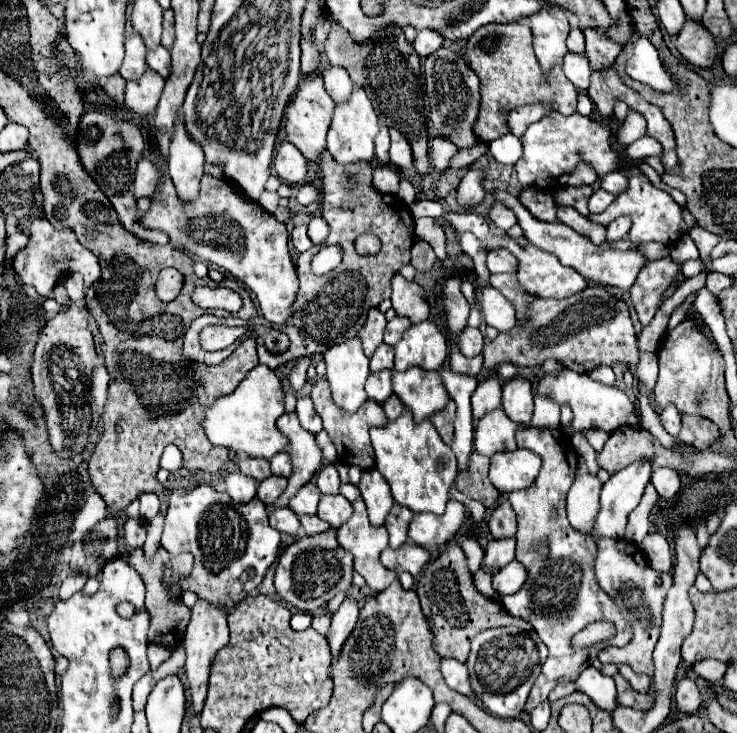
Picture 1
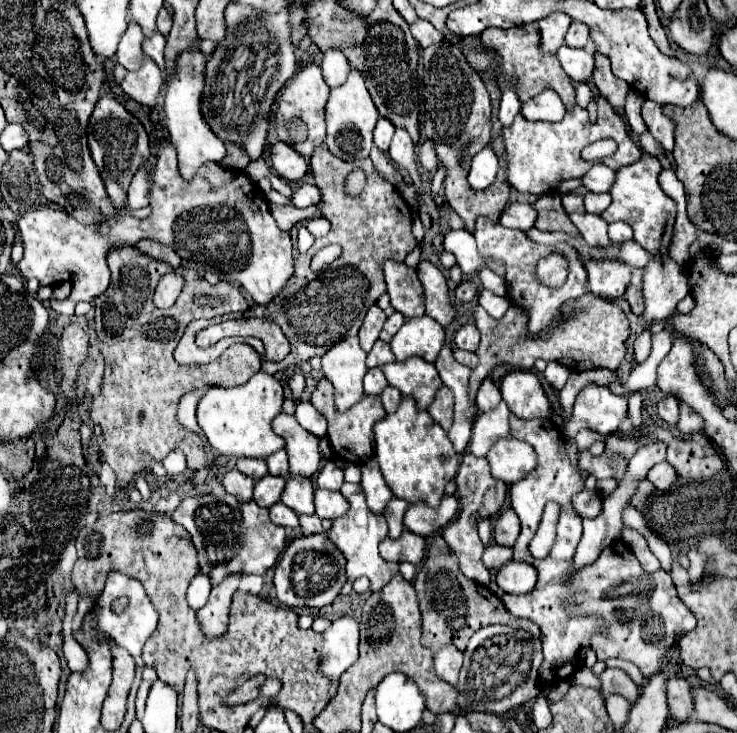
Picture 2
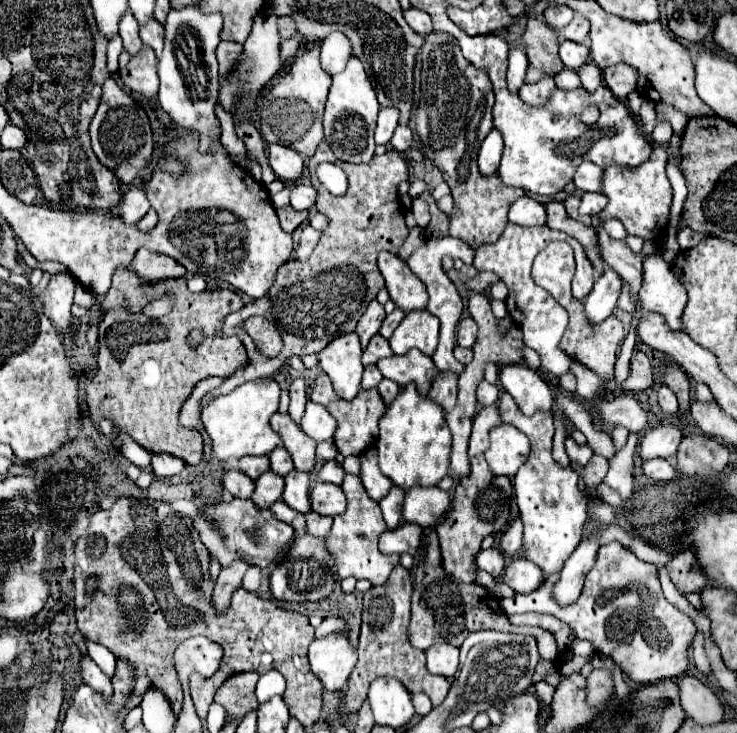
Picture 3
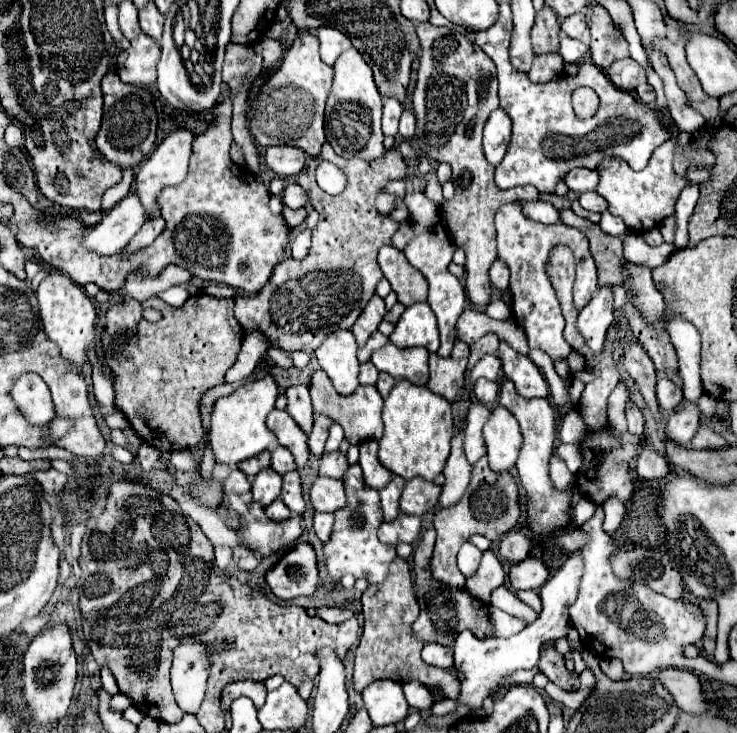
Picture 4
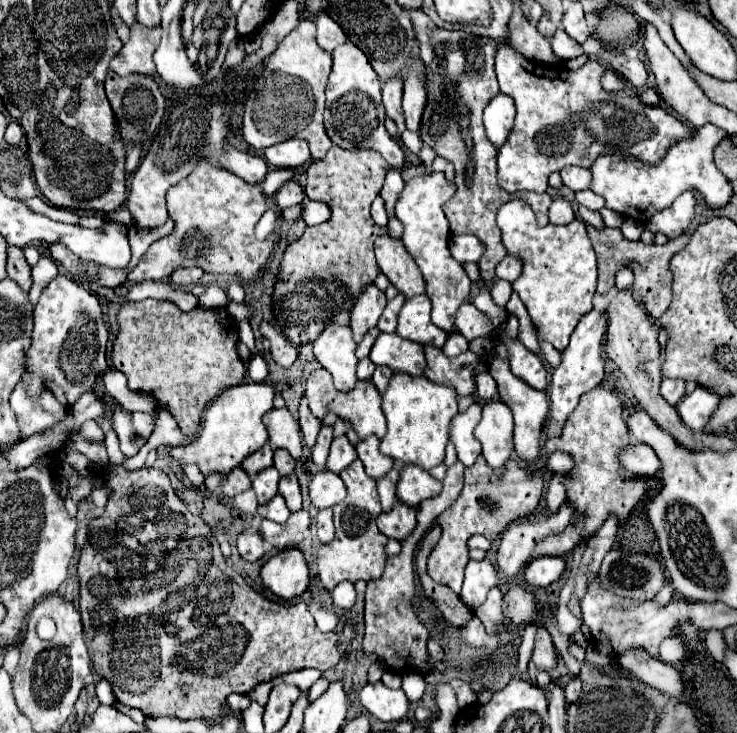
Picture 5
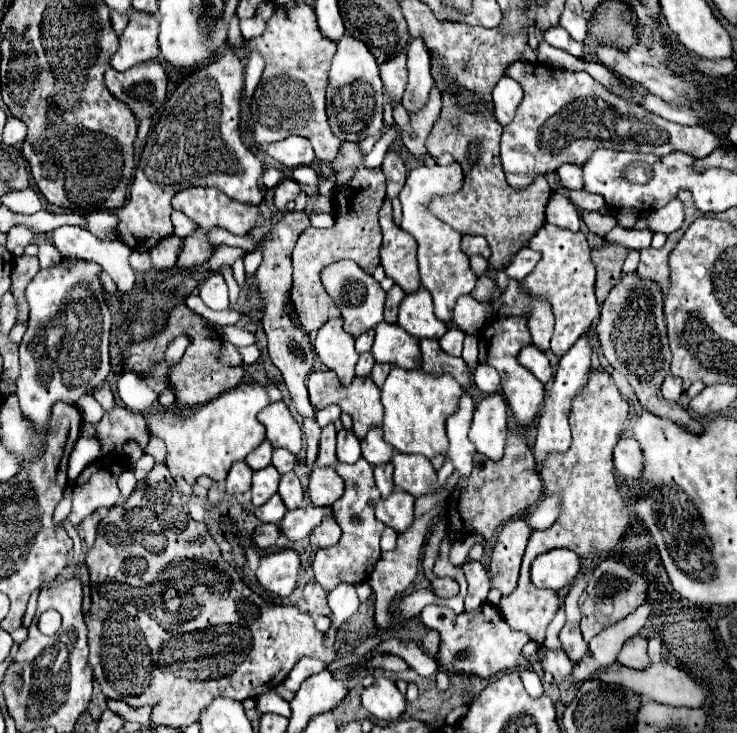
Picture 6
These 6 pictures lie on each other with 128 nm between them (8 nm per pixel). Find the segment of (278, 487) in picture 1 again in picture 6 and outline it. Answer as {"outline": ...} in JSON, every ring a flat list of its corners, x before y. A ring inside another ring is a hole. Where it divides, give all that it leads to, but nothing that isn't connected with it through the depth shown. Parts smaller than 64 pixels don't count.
{"outline":[[274,466,256,470,252,478,252,504,262,506,264,502,268,502,268,498,272,498,278,492,278,482,280,474]]}

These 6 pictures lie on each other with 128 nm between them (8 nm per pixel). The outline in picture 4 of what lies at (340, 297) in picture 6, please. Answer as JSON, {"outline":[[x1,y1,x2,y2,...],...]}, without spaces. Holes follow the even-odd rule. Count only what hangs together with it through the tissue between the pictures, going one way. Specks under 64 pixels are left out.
{"outline":[[372,296,372,300,368,302,368,306,362,310,362,314,358,316,358,320,356,320,356,324,352,326,352,334,356,336,356,342,358,342,358,346,364,346,366,344,366,340,368,340,368,336,372,334,372,332,376,332,378,330,378,324,382,322,382,318,384,318,384,314,386,314,386,306,384,306,384,300,380,298,380,296]]}

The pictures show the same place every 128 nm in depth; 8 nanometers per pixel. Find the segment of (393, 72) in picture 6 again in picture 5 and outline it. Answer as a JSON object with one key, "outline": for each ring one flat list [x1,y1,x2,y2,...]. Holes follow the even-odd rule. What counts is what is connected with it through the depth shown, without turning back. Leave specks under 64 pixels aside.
{"outline":[[402,74,390,78,382,84,382,102,386,108,386,116,396,122,398,134,402,134,406,130,404,114,402,114,402,88,404,88]]}

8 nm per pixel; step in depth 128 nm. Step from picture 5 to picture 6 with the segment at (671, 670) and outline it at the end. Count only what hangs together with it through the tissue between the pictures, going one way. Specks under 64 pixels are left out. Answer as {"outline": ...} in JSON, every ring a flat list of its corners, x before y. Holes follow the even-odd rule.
{"outline":[[636,634,630,640,626,640,624,646,622,646,622,650,618,652,618,662,622,666,636,668,636,670,646,668,650,664,650,656,646,652,646,638,642,638,640,634]]}

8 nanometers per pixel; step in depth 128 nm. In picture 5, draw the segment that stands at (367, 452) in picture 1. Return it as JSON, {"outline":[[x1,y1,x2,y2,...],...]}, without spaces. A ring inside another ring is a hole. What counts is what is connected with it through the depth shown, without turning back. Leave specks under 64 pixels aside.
{"outline":[[318,368,318,370,308,374,304,396,308,398,308,406,310,406,314,416,322,418,326,412,334,412,340,418,348,418,354,424,354,430,356,430,360,440,364,440,364,438,368,438,372,434,378,436,378,438,382,438,386,434,386,416,384,416,384,412,380,408,382,396,380,396,380,392,376,390,376,386,370,380,358,380,356,386,350,392,340,392,340,390,334,388,332,376,324,368]]}

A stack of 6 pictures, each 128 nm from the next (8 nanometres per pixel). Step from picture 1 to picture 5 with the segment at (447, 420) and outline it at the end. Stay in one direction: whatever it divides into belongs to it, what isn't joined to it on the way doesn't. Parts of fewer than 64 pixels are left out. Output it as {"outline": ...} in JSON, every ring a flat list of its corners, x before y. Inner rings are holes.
{"outline":[[424,346,426,352,426,370,424,376,438,384,450,384,460,396,470,396,474,392,474,370,480,362,480,356,474,352,464,352,456,358,444,356,440,348]]}

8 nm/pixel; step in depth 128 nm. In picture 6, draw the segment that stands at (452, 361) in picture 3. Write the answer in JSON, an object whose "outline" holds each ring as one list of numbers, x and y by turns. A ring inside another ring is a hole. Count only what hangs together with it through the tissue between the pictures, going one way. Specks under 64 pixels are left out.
{"outline":[[450,164,450,166,418,166,408,174,406,186,400,192,400,202,402,202,402,228,406,232,410,232,416,242,418,242,418,264,420,264,420,278,422,278,422,286,432,294,434,298,434,314,442,320,442,322,450,322,452,320,452,308,458,296,462,294,470,294,474,290,474,284,478,280,478,276,472,272,470,268,470,258,468,254,462,250,462,234,456,232,454,228,450,228,448,224,436,220,426,208,424,204,428,202,428,196,434,194,444,194,444,192,454,192,460,190,464,184,464,176,462,176,462,168,460,164]]}

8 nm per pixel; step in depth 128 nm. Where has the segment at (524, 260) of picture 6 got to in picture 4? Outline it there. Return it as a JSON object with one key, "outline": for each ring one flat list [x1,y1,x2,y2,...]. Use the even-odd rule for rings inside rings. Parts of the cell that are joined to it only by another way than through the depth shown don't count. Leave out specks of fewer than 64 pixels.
{"outline":[[496,260,490,268,490,282,498,288,498,290,506,290,508,288,508,280,510,280,510,272,506,264,500,264,500,260]]}

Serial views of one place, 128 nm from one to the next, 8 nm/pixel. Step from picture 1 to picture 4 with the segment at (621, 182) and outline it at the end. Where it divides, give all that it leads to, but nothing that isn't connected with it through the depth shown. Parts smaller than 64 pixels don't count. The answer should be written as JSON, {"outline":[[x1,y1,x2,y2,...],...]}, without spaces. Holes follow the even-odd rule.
{"outline":[[572,168,572,172,568,172,568,176,564,178,564,182,568,184,568,188,576,194,594,190,598,184,598,172,596,170,588,170,588,168]]}

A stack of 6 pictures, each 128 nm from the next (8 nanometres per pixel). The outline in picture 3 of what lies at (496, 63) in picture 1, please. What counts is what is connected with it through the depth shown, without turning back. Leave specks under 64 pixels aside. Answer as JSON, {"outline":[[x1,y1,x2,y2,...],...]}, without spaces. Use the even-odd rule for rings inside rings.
{"outline":[[542,18,528,20,522,42,526,44,526,54,530,60,526,82,536,82,542,74,554,76,564,68,558,58,558,32,552,32,552,28,548,28]]}

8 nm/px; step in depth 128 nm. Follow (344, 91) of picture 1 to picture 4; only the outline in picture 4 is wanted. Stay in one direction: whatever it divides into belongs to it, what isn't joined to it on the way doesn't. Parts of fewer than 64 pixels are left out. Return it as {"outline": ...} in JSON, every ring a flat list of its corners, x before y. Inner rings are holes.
{"outline":[[320,26,316,28,316,36,320,40,320,56,326,64,334,64,336,58,348,50,352,44,348,40,348,36,344,36,342,32,338,32,336,28,328,28,328,26]]}

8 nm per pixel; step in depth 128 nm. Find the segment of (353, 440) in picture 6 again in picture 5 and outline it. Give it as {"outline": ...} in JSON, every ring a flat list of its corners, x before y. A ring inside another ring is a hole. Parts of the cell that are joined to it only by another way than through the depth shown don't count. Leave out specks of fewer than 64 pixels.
{"outline":[[336,436,332,440,330,446,330,456,328,456,328,464,326,468,340,474,344,468,348,468,354,460,356,460,356,448,350,444,350,440,346,436]]}

